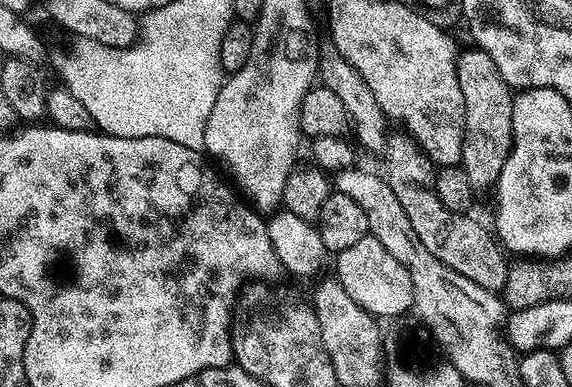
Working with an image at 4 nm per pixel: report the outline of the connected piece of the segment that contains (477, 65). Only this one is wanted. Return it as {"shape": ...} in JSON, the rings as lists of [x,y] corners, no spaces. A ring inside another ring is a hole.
{"shape":[[[470,48],[458,55],[457,80],[465,100],[463,125],[463,170],[477,188],[494,187],[501,176],[501,168],[511,151],[511,125],[513,124],[513,90],[497,72],[493,56],[478,48]]]}

